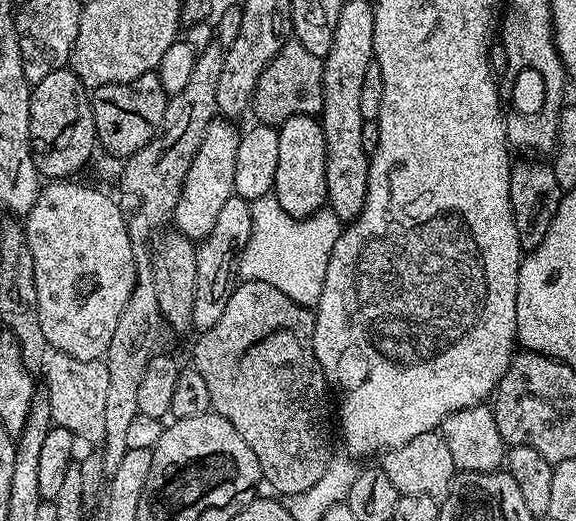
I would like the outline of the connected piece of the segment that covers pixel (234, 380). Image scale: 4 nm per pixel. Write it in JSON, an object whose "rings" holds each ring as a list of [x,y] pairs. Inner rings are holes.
{"rings":[[[243,280],[238,284],[231,288],[228,307],[224,307],[224,315],[220,315],[220,320],[212,328],[201,330],[197,334],[198,342],[194,345],[192,367],[196,371],[200,371],[200,375],[204,375],[204,383],[208,383],[208,395],[213,412],[218,413],[224,419],[228,419],[228,423],[232,423],[232,427],[236,427],[236,431],[240,431],[240,439],[244,439],[244,443],[248,443],[248,447],[252,447],[252,455],[256,455],[256,459],[260,463],[262,481],[265,484],[270,484],[275,489],[275,491],[273,490],[275,494],[302,493],[302,495],[306,495],[309,494],[310,488],[319,482],[320,475],[323,475],[332,460],[329,421],[330,413],[332,417],[332,405],[330,409],[329,403],[326,402],[328,382],[320,363],[316,359],[316,351],[314,350],[314,313],[307,306],[297,305],[292,299],[288,299],[288,295],[284,295],[284,291],[272,287],[272,283]]]}

